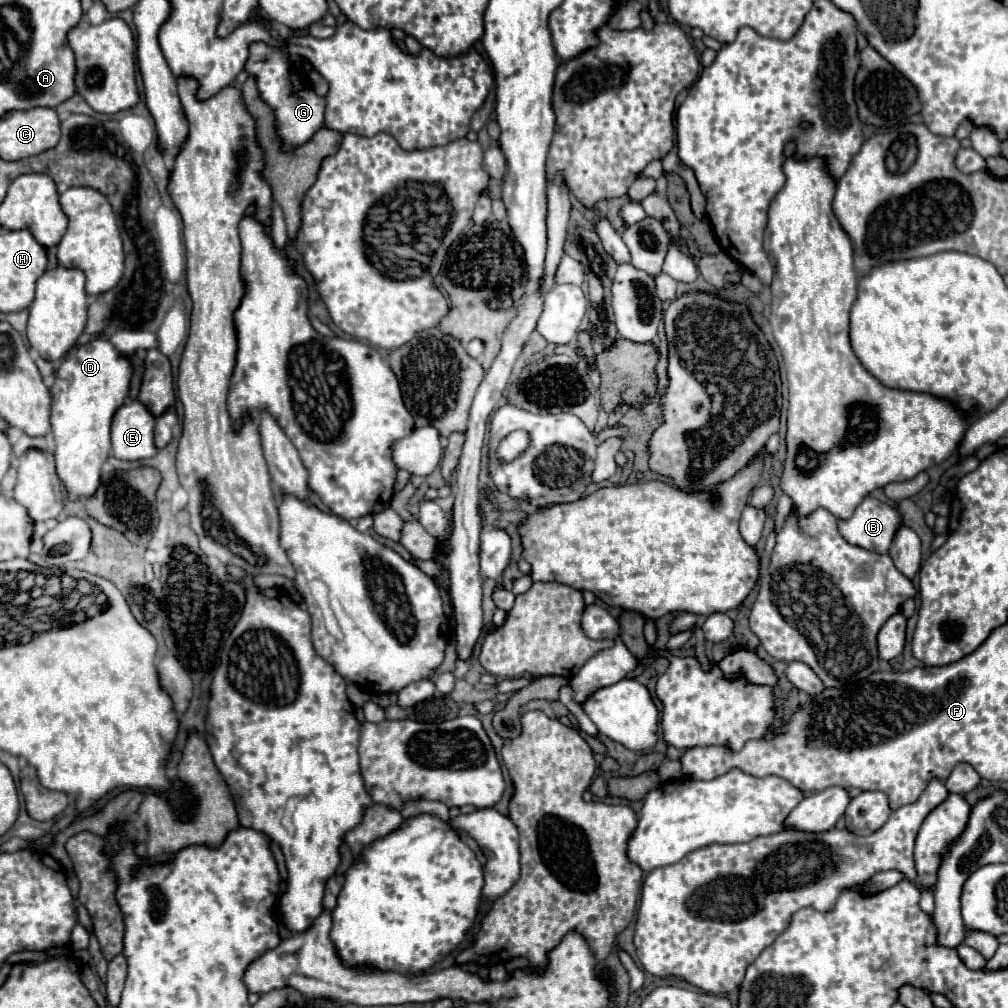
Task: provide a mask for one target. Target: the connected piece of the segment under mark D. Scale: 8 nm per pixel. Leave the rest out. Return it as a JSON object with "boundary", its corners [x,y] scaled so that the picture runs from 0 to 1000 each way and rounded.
{"boundary":[[[91,332],[87,340],[77,342],[67,354],[63,354],[63,360],[54,370],[54,382],[52,382],[52,430],[56,436],[56,467],[60,477],[63,479],[69,495],[89,493],[97,479],[99,479],[99,463],[109,451],[109,420],[111,412],[119,402],[125,400],[127,384],[131,374],[131,360],[125,352],[117,350],[115,344],[109,338],[103,338],[99,332]]]}

